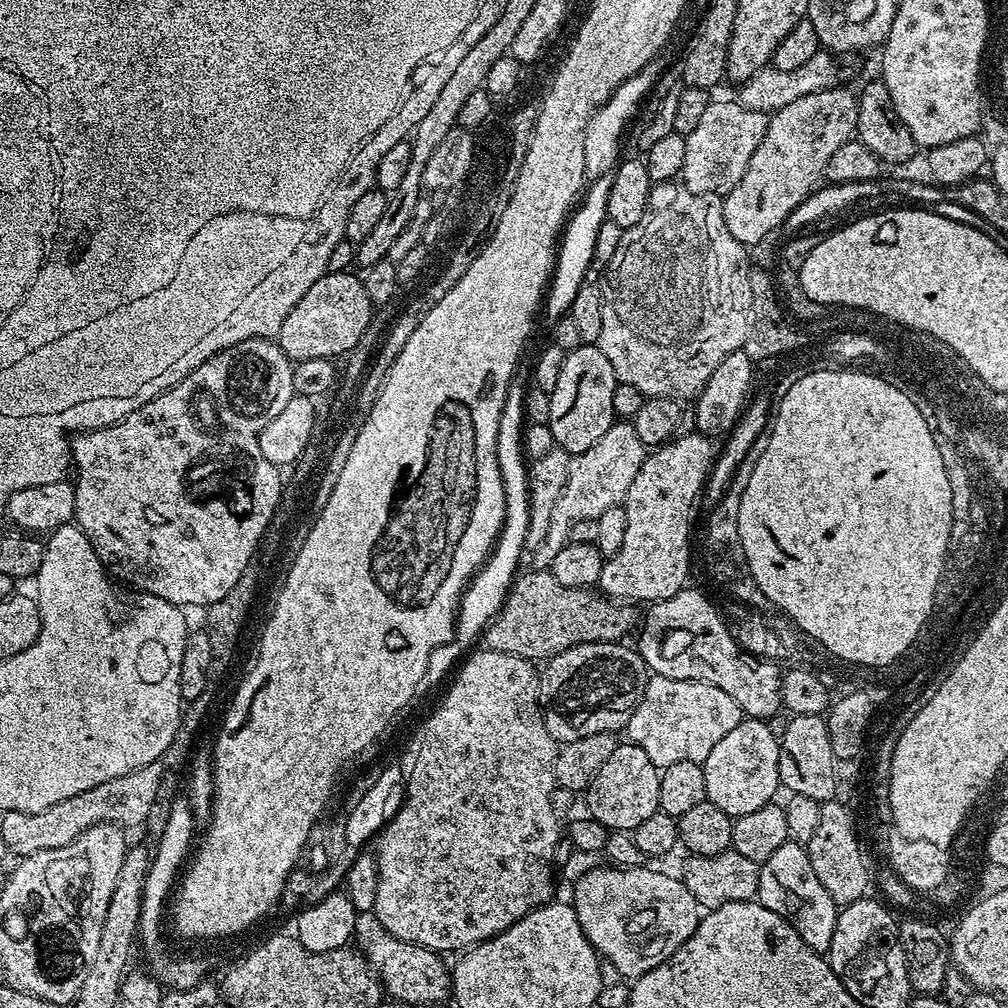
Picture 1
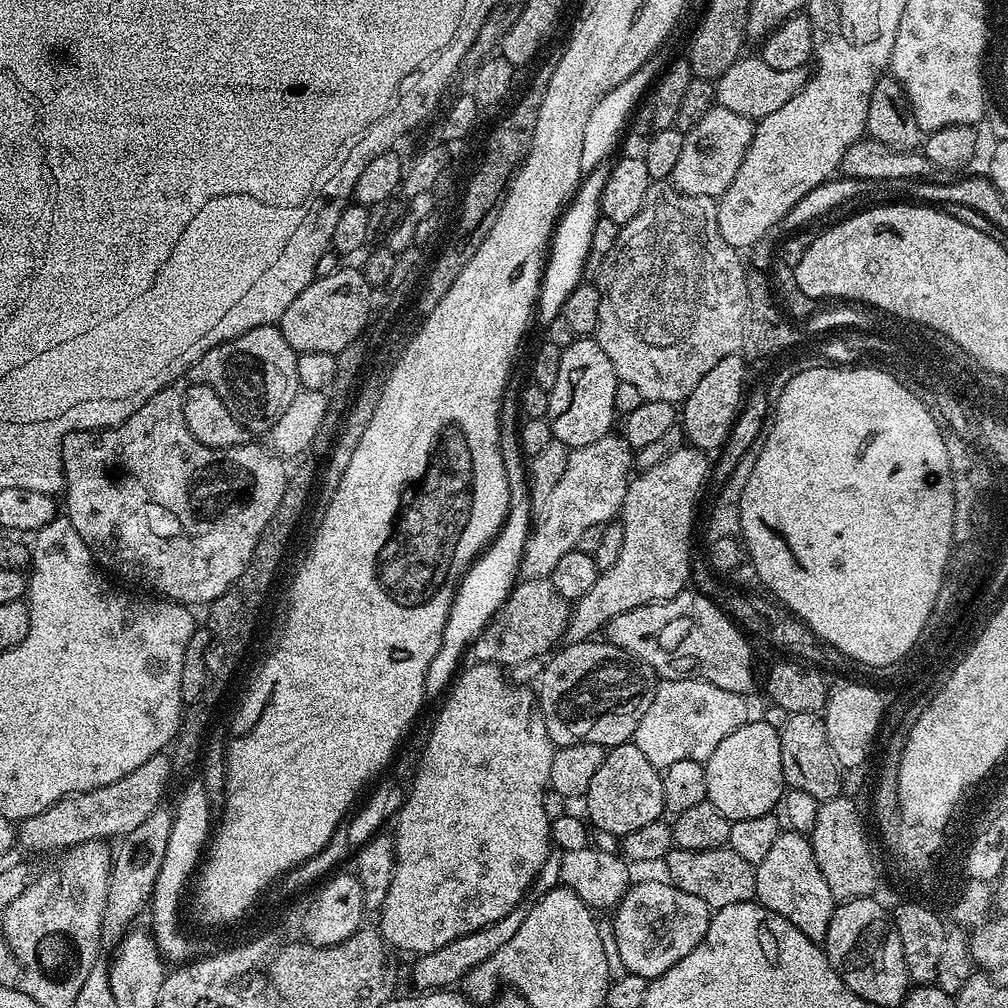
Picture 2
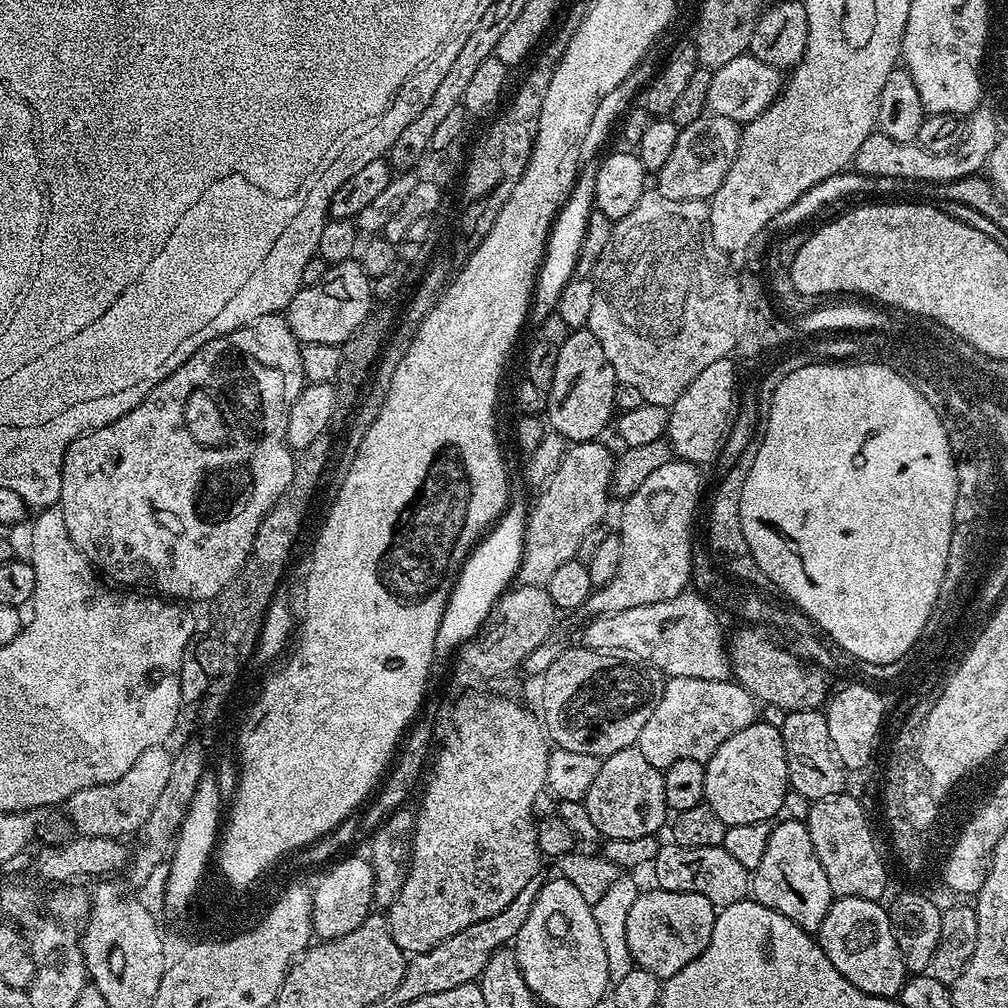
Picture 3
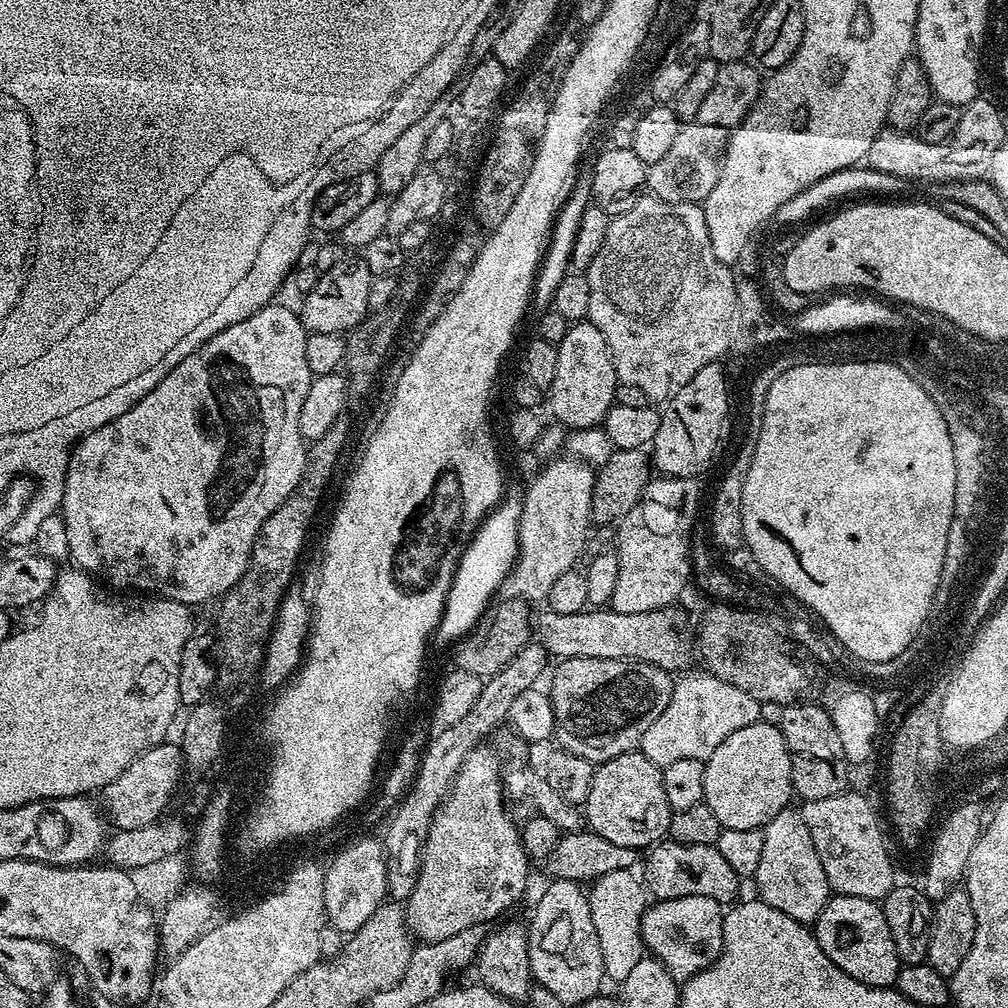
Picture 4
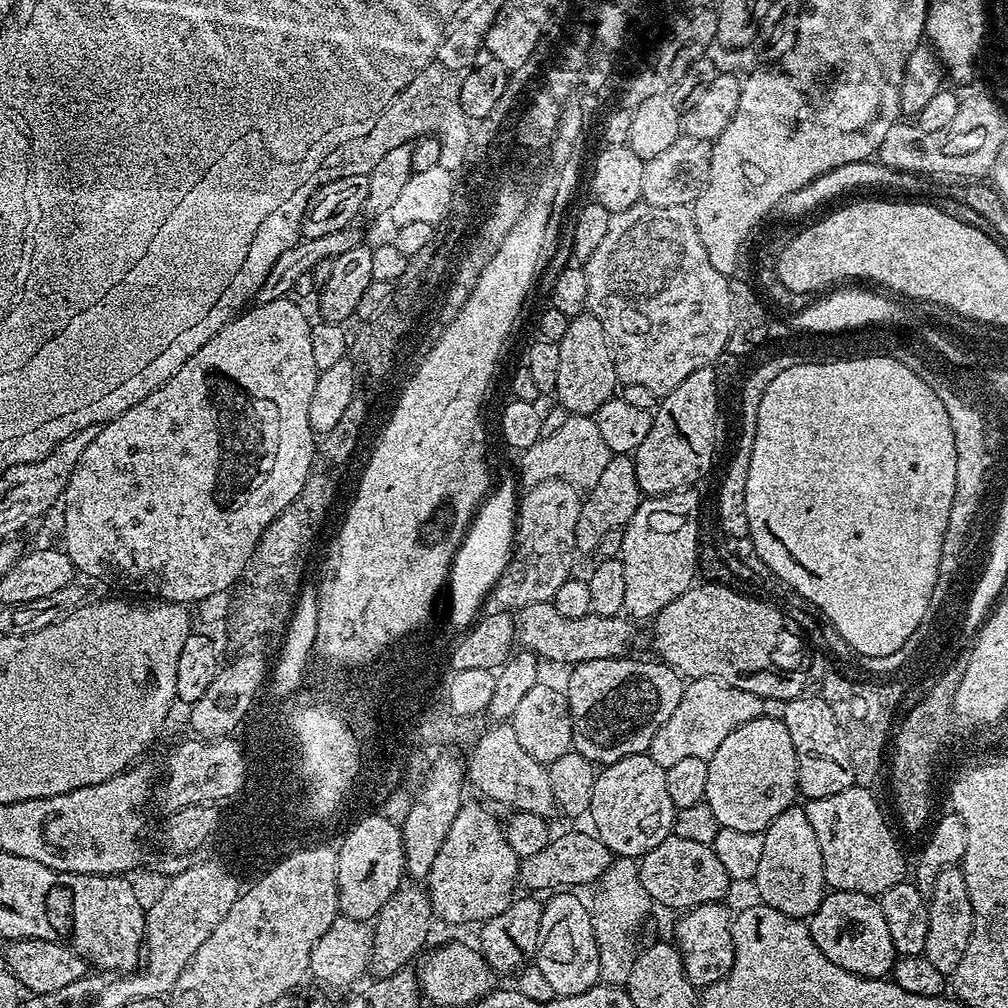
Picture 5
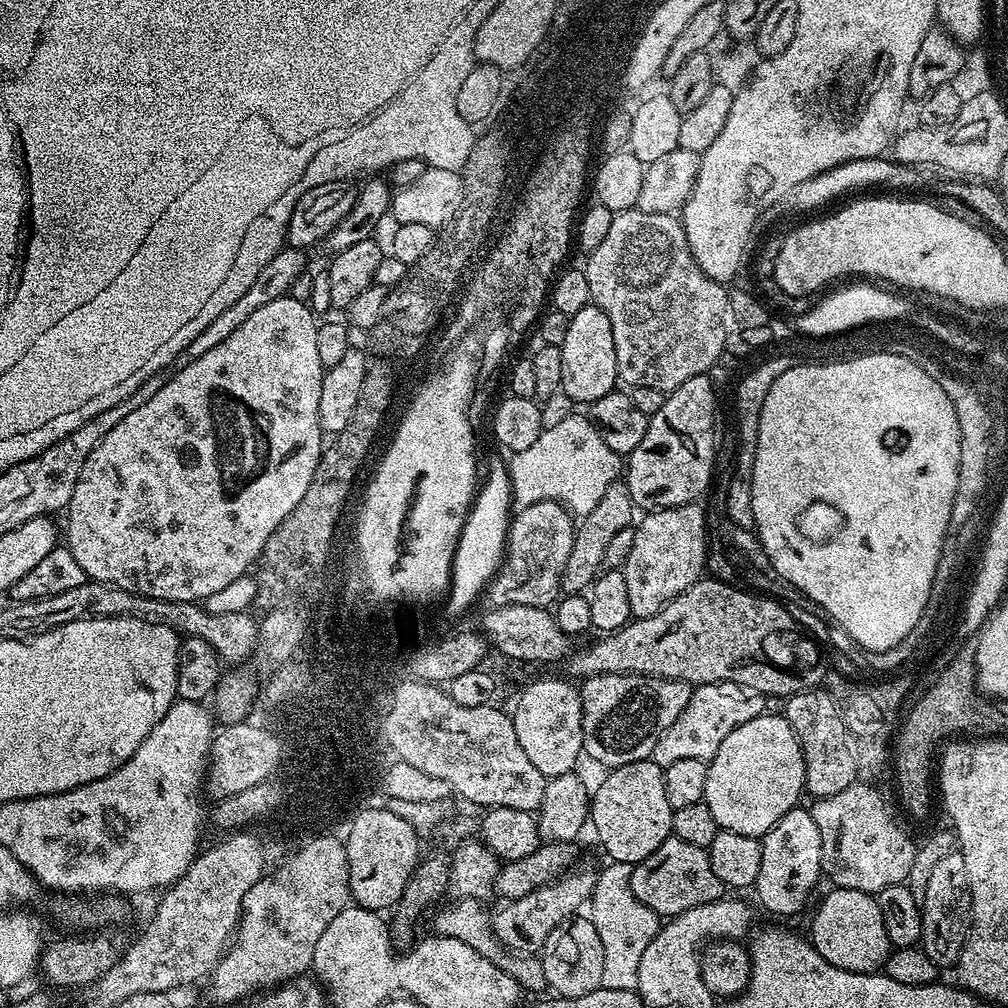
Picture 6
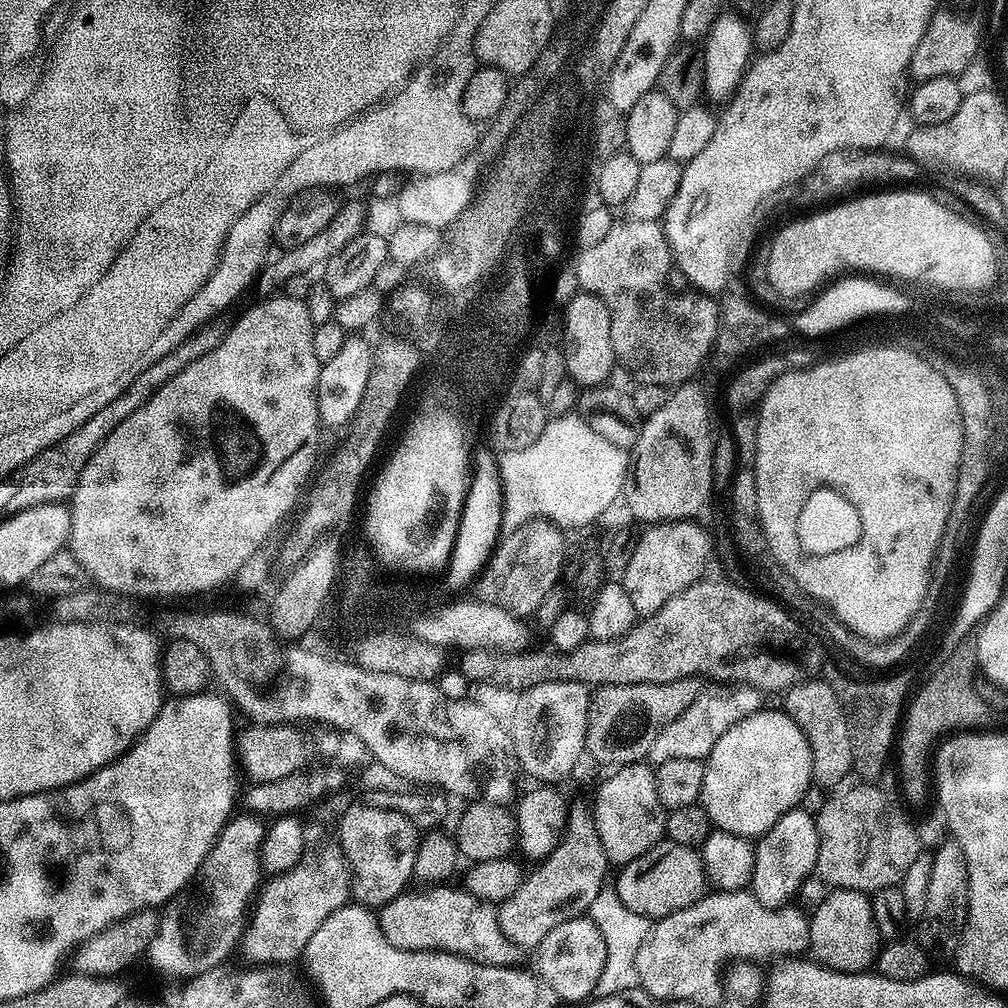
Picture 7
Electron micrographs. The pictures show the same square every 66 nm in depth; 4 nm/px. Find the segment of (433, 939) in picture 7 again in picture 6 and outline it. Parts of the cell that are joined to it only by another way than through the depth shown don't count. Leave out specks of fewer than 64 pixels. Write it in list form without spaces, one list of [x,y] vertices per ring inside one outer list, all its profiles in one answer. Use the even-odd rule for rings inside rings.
[[[456,898],[451,902],[453,904],[446,905],[432,920],[433,926],[436,927],[433,928],[435,935],[458,938],[458,942],[466,942],[466,946],[478,950],[482,958],[490,958],[498,967],[506,970],[506,974],[514,977],[525,993],[542,992],[538,994],[544,994],[549,991],[546,970],[542,966],[539,955],[525,954],[504,947],[492,929],[492,916],[484,913],[485,905],[481,901]]]

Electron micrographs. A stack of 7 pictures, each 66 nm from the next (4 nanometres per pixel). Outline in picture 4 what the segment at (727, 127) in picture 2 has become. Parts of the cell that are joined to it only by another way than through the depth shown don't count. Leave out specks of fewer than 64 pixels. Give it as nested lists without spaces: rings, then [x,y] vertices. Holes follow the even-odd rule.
[[[699,122],[685,123],[678,130],[669,153],[661,161],[649,165],[647,174],[647,189],[660,201],[671,204],[700,204],[714,190],[714,186],[720,177],[720,163],[724,161],[724,151],[728,149],[729,129],[722,126],[706,126]]]

